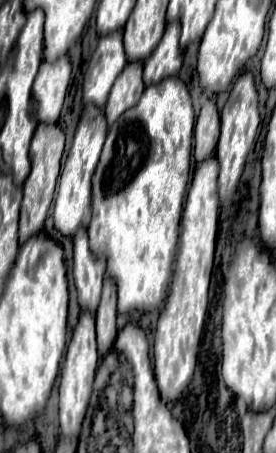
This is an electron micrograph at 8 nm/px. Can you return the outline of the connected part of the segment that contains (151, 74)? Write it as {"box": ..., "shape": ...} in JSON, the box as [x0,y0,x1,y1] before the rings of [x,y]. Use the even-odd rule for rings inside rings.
{"box":[143,21,183,85],"shape":[[[177,21],[167,23],[165,33],[155,47],[155,51],[143,63],[143,81],[145,85],[155,85],[165,77],[175,77],[183,63],[183,49],[179,45],[181,25]]]}

